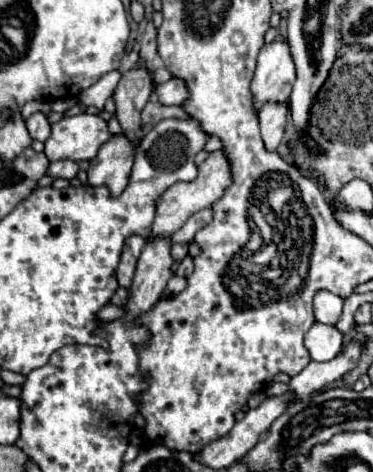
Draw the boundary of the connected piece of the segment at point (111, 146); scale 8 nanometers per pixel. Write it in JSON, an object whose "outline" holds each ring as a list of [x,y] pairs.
{"outline":[[[116,135],[98,149],[98,155],[88,167],[88,185],[108,187],[112,197],[118,197],[130,179],[136,147],[124,137]]]}

